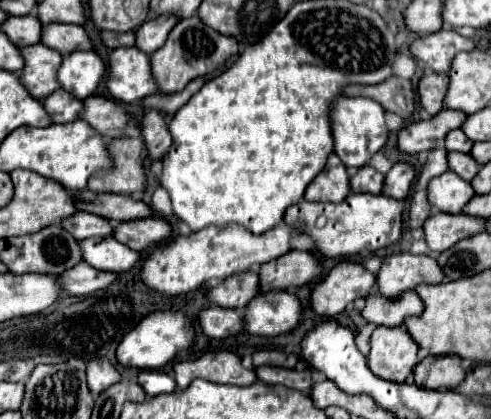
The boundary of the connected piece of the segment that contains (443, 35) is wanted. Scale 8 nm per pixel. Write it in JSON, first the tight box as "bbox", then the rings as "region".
{"bbox":[409,29,475,73],"region":[[[441,29],[433,35],[419,37],[409,45],[411,55],[423,61],[425,67],[429,67],[435,73],[447,73],[451,69],[453,55],[471,49],[475,49],[473,41],[451,29]]]}

